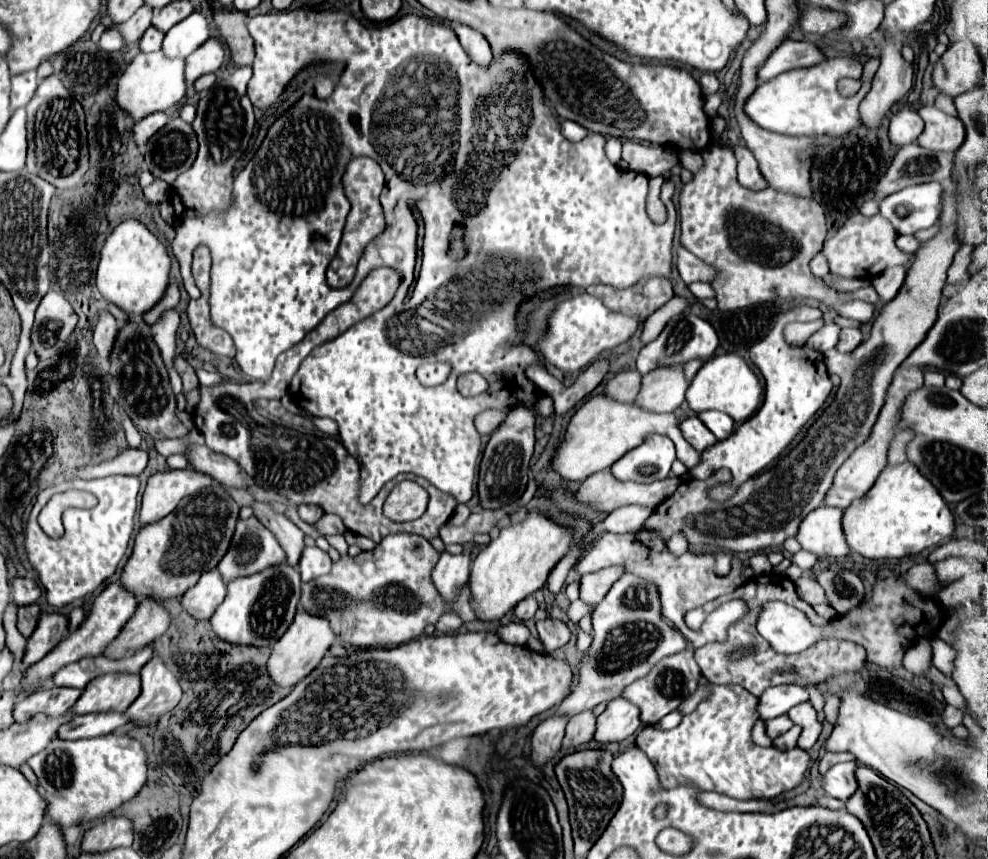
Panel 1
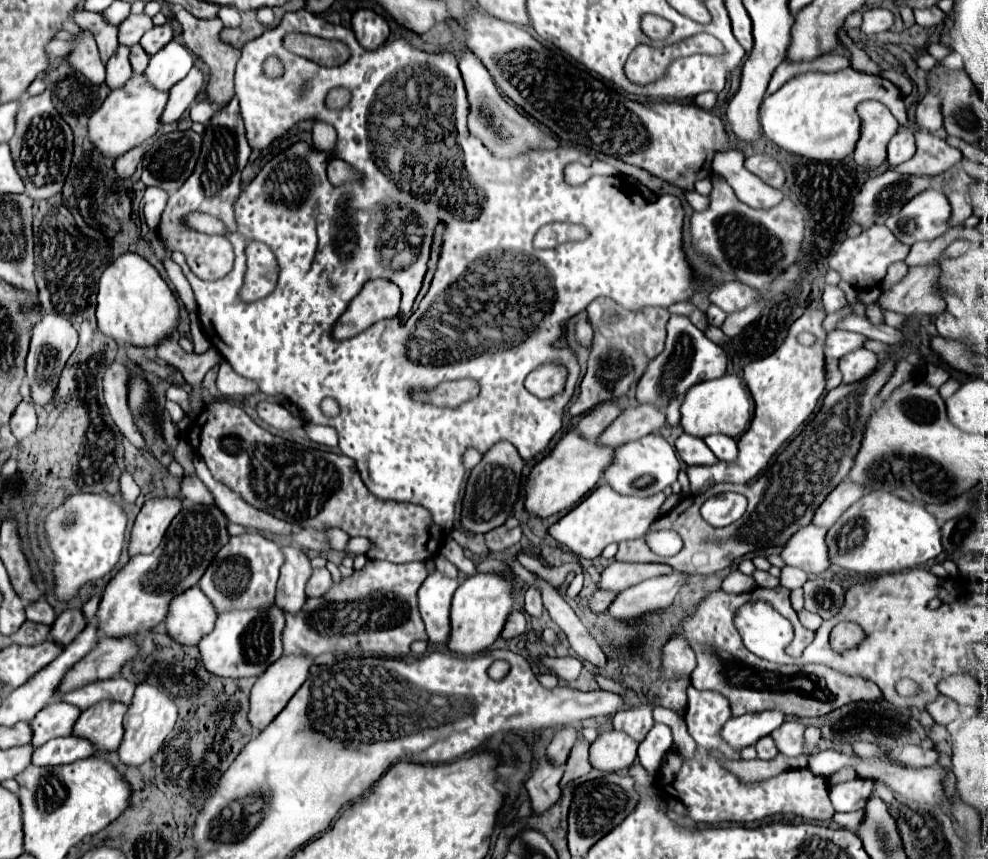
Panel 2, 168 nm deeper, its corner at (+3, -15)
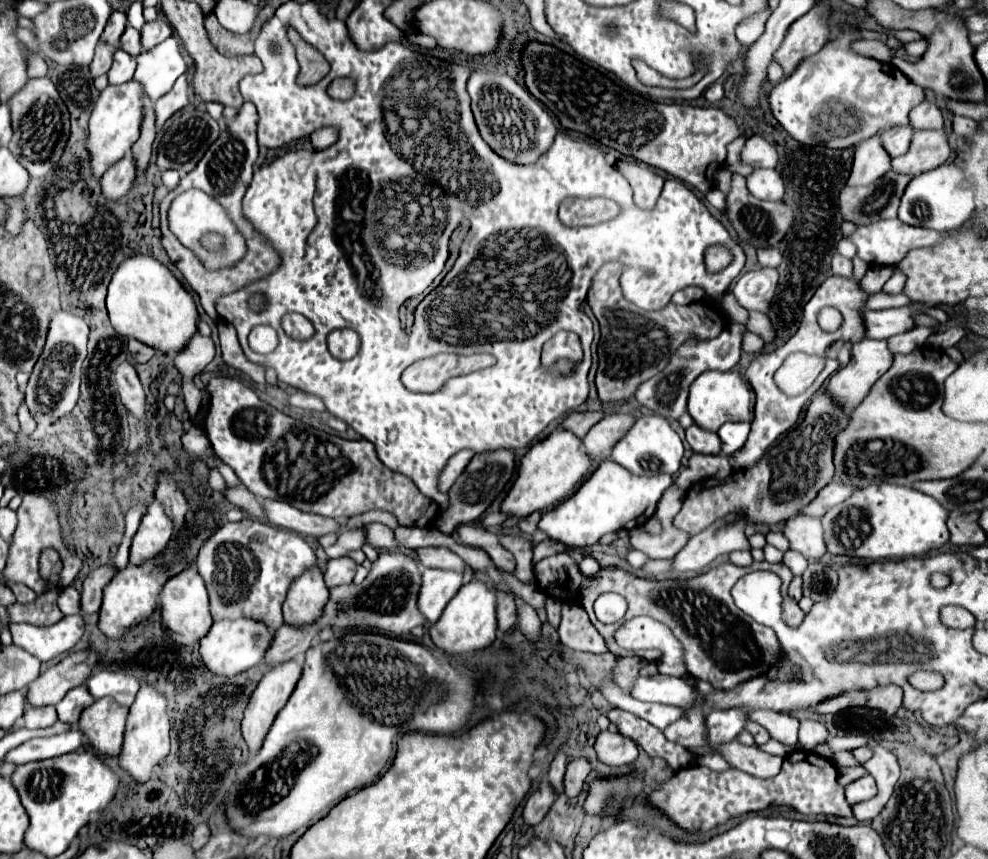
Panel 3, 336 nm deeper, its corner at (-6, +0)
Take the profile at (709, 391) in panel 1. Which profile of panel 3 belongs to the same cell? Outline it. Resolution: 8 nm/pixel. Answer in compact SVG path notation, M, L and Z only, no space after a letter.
M707 370L695 378L695 384L691 384L687 410L697 426L717 432L725 422L751 422L751 394L751 386L737 370Z

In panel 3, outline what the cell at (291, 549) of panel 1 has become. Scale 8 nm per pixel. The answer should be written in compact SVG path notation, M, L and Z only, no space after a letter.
M317 566L307 568L301 576L297 576L287 592L287 600L283 604L283 616L287 624L301 626L313 624L327 602L327 586L323 584L323 574Z

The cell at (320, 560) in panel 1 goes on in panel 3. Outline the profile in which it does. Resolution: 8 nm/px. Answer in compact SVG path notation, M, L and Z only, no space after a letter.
M347 556L329 560L327 568L323 572L325 586L331 588L331 586L339 586L339 584L351 584L353 574L355 574L355 566L357 564L351 558L347 558Z

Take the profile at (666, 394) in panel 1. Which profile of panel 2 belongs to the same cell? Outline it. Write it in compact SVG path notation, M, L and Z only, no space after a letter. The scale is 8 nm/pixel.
M652 405L630 407L630 409L622 411L618 419L614 419L614 423L596 439L596 443L616 449L628 441L654 433L664 423L666 423L664 411L658 411Z

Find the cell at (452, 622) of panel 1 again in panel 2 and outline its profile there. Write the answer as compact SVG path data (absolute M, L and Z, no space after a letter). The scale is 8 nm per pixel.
M434 571L418 591L418 609L430 643L446 643L450 635L450 603L456 589L458 579L448 579L440 571Z

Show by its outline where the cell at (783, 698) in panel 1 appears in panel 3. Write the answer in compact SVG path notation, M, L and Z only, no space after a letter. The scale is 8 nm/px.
M727 708L727 710L711 710L707 714L707 732L711 732L711 740L735 740L749 722L749 708Z

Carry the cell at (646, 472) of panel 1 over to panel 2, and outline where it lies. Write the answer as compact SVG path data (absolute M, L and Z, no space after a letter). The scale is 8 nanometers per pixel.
M650 433L638 441L630 441L630 443L618 447L614 451L614 461L604 471L604 479L614 491L618 491L622 495L650 497L654 493L664 491L666 487L670 487L676 481L678 471L680 471L680 461L676 457L674 447L662 435Z

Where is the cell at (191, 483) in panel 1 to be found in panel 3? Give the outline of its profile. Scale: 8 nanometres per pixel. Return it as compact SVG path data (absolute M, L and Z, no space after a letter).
M153 500L153 504L147 508L147 512L141 518L141 526L131 542L131 556L129 564L141 564L145 558L151 558L159 554L173 536L173 522L165 514L165 508L159 500Z

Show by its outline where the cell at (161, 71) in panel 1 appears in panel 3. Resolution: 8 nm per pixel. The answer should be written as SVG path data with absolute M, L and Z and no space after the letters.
M129 80L119 86L107 86L101 92L89 118L89 140L87 140L87 150L91 152L91 166L95 176L101 176L111 164L129 154L131 146L137 142L141 122L145 116L143 96L145 96L143 86L137 80Z

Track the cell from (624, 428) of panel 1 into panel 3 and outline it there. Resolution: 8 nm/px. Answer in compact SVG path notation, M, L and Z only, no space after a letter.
M557 428L523 456L519 466L519 476L511 486L511 492L503 500L501 510L513 516L527 516L531 512L557 506L559 502L575 494L577 484L591 470L591 462L593 458L587 456L587 452L583 450L583 440L569 430Z

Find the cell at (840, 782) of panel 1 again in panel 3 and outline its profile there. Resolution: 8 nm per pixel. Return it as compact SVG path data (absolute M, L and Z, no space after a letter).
M869 774L845 786L845 796L847 796L849 804L857 804L857 802L863 802L863 800L869 800L875 794L877 794L877 786L875 786L873 776L869 776Z

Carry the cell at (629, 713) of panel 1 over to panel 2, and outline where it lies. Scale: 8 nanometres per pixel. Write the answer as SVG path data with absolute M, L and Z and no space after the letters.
M608 729L590 745L590 765L604 773L628 769L636 759L638 743L622 731Z

